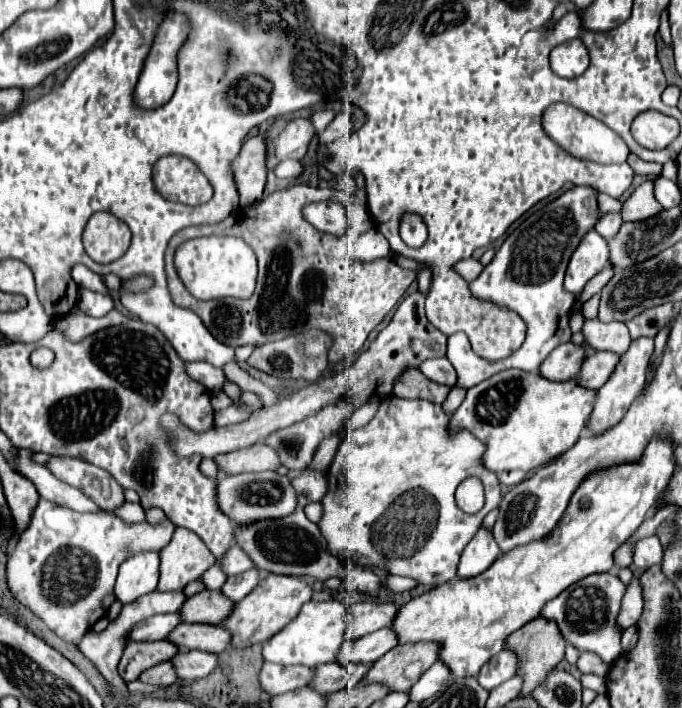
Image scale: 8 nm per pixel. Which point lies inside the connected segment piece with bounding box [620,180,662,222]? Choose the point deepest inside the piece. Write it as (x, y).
(641, 204)

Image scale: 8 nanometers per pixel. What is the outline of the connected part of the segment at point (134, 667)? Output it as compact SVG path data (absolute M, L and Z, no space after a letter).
M166 640L160 642L130 642L124 648L124 654L118 664L118 674L122 680L136 680L142 670L152 668L154 664L170 660L178 652L176 646L172 646Z

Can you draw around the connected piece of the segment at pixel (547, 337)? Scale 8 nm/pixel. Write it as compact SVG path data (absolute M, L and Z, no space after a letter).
M580 186L564 192L560 198L546 204L542 210L536 210L530 214L500 246L496 256L476 280L470 282L470 292L478 300L488 300L496 306L502 306L506 310L516 312L526 322L526 342L514 352L512 356L500 360L500 362L486 362L484 358L478 358L474 350L470 348L470 340L464 332L456 332L450 336L448 342L448 358L454 366L458 380L456 386L468 390L482 380L508 370L524 370L524 372L536 372L542 360L560 344L568 342L570 332L570 310L576 302L574 294L564 290L564 272L570 262L572 252L584 238L584 234L594 228L596 224L596 192Z

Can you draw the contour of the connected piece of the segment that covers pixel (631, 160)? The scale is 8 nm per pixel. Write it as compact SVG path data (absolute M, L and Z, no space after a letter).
M634 154L628 156L628 164L632 166L632 170L634 170L636 174L642 174L642 176L660 176L660 172L662 172L662 164L644 162L644 160L640 160L640 158L634 156Z

